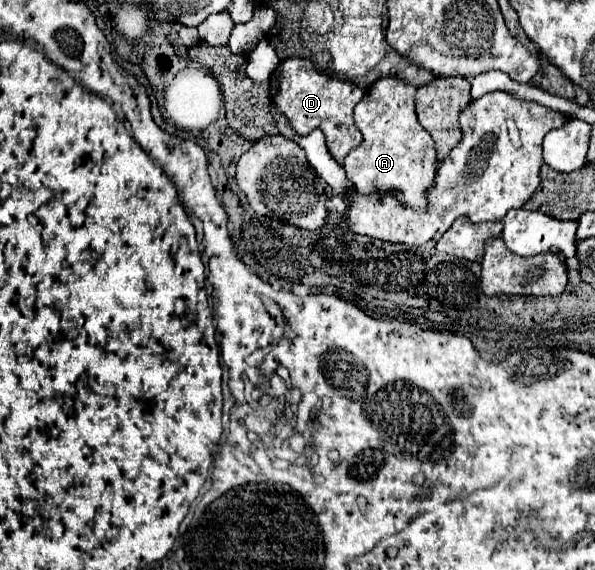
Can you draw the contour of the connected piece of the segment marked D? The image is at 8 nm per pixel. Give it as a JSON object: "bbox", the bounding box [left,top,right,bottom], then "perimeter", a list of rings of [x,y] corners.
{"bbox":[271,57,365,163],"perimeter":[[[301,57],[285,59],[275,71],[275,77],[271,77],[271,97],[275,97],[279,109],[287,113],[293,129],[297,133],[311,133],[319,127],[327,139],[329,153],[337,163],[341,163],[363,141],[361,131],[355,127],[353,119],[354,107],[363,95],[365,91],[355,83],[329,77],[317,71],[309,59]]]}

